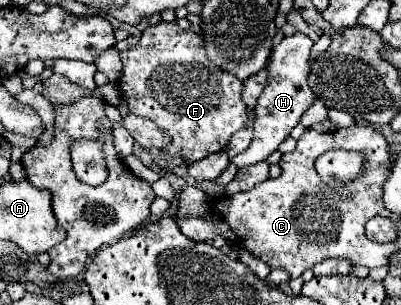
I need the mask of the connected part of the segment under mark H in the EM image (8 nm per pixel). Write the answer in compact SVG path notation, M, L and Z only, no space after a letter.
M295 33L295 35L285 37L273 49L271 63L267 67L269 69L269 85L261 93L257 107L255 107L255 121L253 121L253 127L255 127L253 135L255 137L243 153L239 153L231 159L233 165L249 167L259 161L265 161L275 151L275 147L279 147L279 143L287 139L289 131L301 121L303 113L313 105L315 95L311 93L311 89L307 85L307 75L311 69L311 63L309 63L311 47L313 47L313 41L307 35Z

